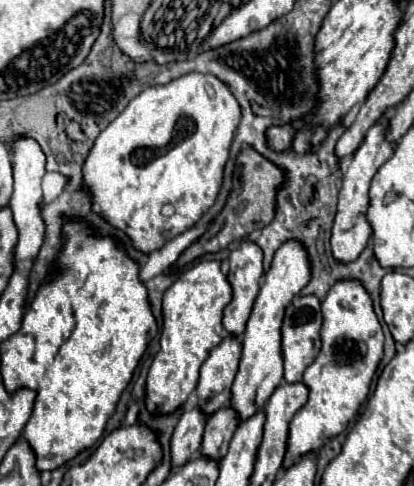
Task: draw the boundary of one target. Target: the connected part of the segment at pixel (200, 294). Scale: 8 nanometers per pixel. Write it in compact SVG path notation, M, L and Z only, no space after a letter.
M199 261L183 271L163 295L161 349L147 377L147 409L171 413L187 401L197 387L199 369L209 351L223 339L223 309L231 303L233 287L221 271L221 261Z

